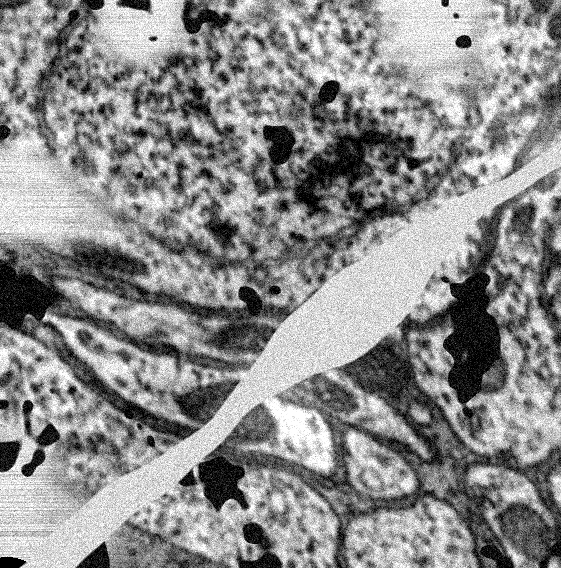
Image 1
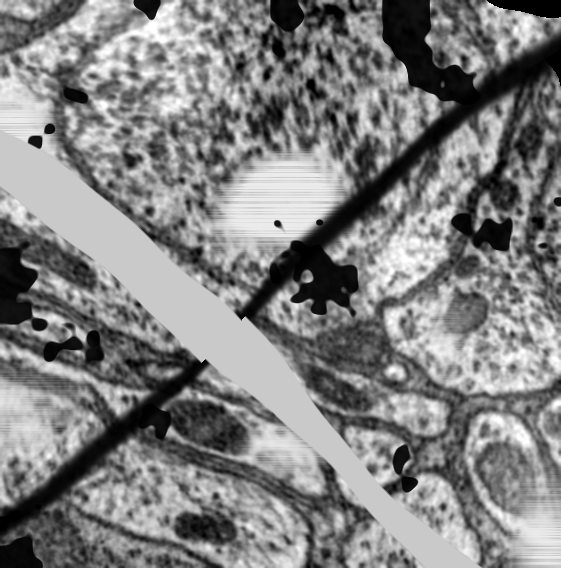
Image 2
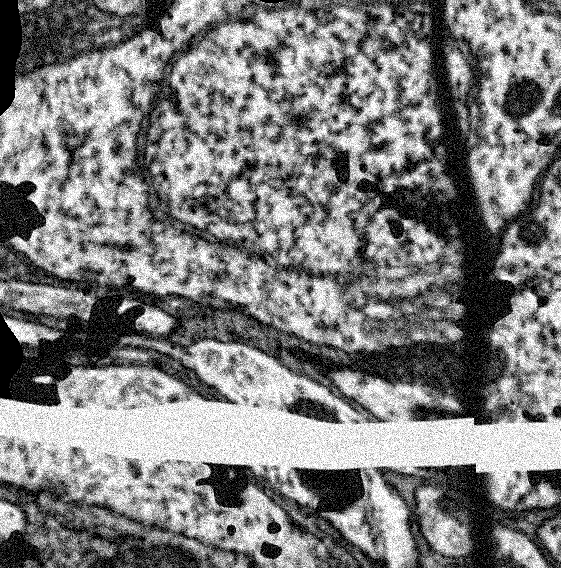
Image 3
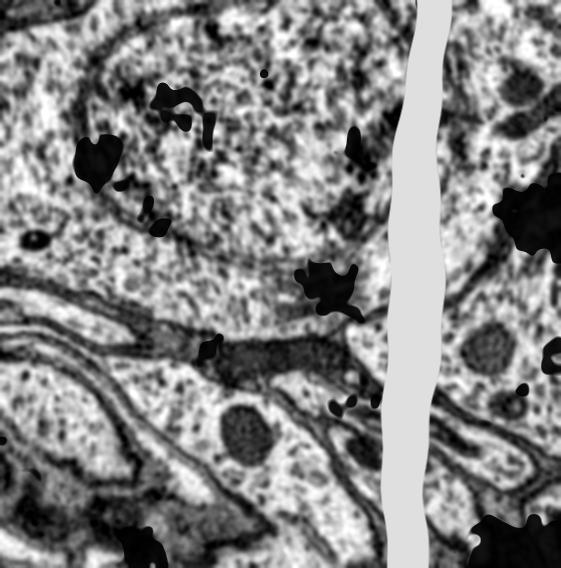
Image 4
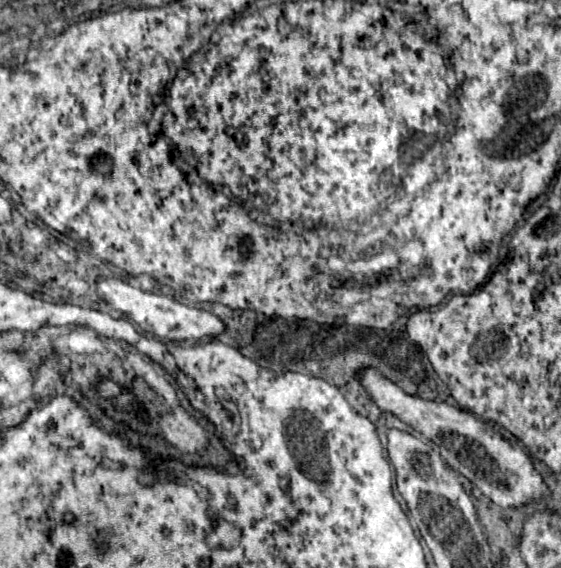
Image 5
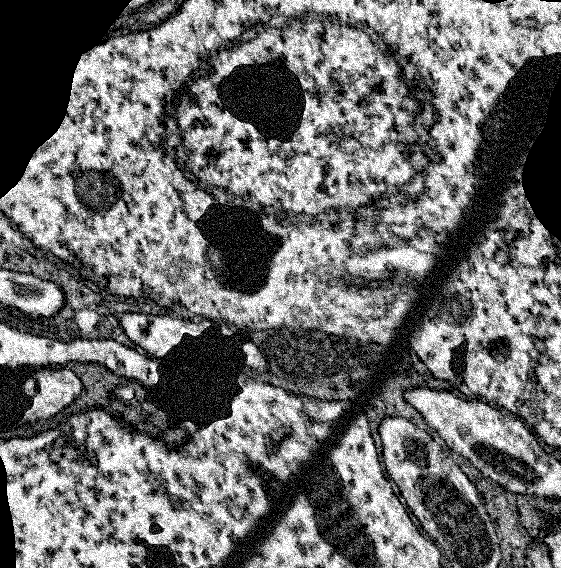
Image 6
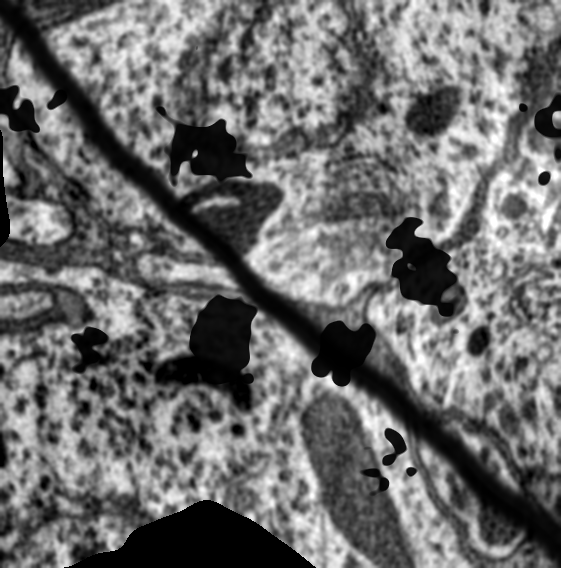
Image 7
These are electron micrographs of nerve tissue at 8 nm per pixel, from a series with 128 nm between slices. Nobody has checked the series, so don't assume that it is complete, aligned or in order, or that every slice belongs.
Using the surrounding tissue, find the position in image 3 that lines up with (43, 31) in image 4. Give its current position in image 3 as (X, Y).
(128, 52)

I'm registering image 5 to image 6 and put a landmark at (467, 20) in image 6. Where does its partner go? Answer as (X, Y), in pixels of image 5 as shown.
(484, 21)

